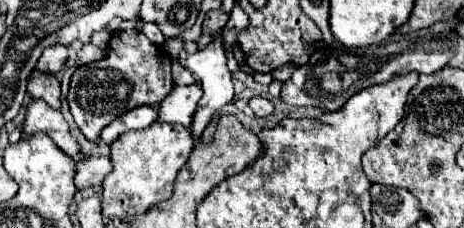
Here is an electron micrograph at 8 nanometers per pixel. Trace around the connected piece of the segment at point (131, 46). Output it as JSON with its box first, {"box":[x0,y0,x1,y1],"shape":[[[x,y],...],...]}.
{"box":[68,30,172,142],"shape":[[[138,30],[114,32],[108,44],[108,54],[92,64],[78,66],[68,90],[68,106],[80,132],[96,142],[102,128],[106,128],[114,118],[138,106],[156,108],[172,90],[170,56],[162,46],[152,44]]]}

